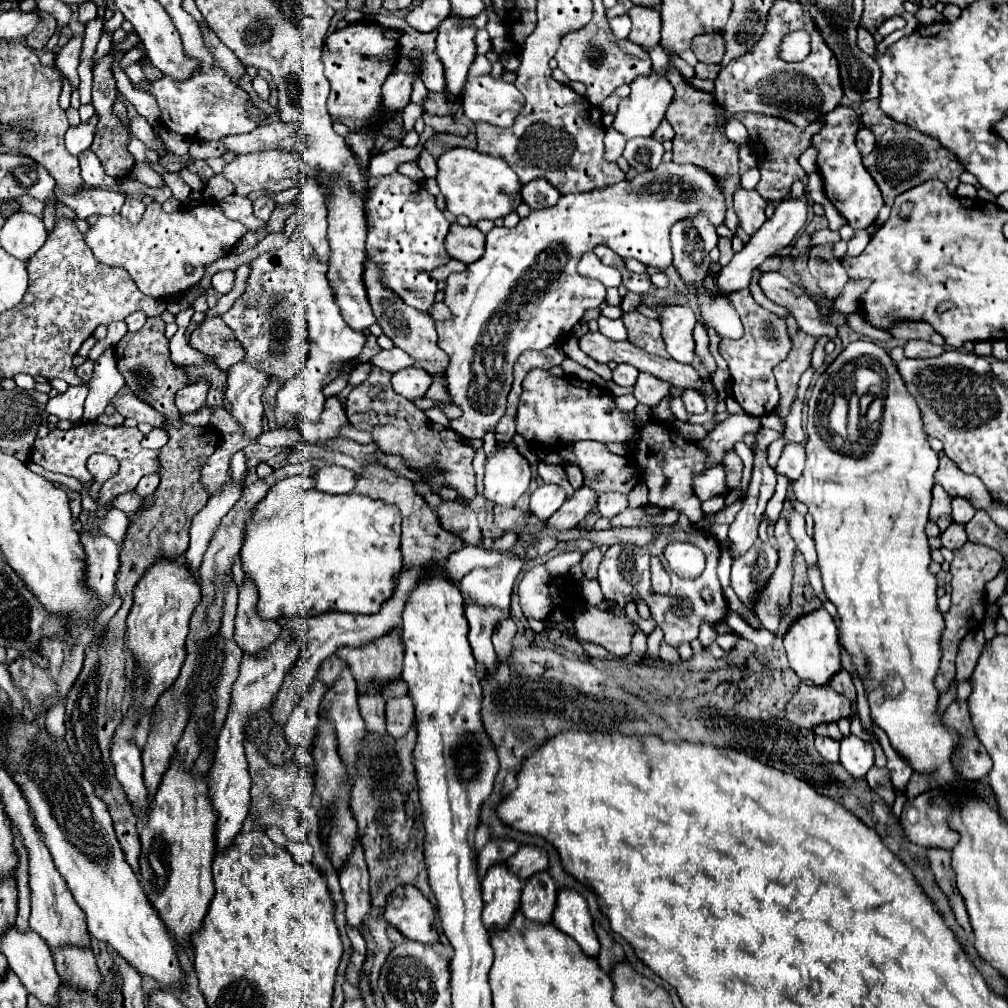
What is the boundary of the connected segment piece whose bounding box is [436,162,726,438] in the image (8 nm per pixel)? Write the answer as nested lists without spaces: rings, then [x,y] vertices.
[[[662,162],[656,170],[646,170],[644,174],[638,174],[634,176],[632,180],[622,180],[618,184],[612,184],[612,186],[604,186],[602,190],[592,190],[592,192],[582,192],[582,194],[568,194],[568,196],[562,196],[558,200],[556,206],[552,208],[546,208],[546,210],[532,210],[528,218],[522,218],[520,224],[516,228],[506,228],[506,226],[494,226],[488,234],[486,234],[486,252],[480,260],[476,260],[474,264],[470,264],[466,268],[466,272],[462,274],[450,274],[448,276],[448,284],[446,284],[446,304],[448,308],[452,310],[452,320],[446,320],[446,322],[436,322],[436,330],[438,330],[438,346],[450,356],[450,364],[448,364],[448,370],[444,374],[444,382],[446,382],[446,388],[452,396],[452,402],[458,404],[462,408],[462,418],[460,420],[452,420],[452,430],[458,432],[460,436],[464,438],[482,438],[488,428],[496,426],[498,420],[502,418],[502,414],[506,412],[506,396],[510,392],[510,386],[512,386],[512,366],[514,362],[518,360],[518,356],[524,352],[524,350],[544,350],[564,338],[568,338],[572,334],[572,328],[582,320],[584,312],[586,310],[592,310],[592,308],[598,308],[604,300],[606,300],[606,290],[602,288],[600,282],[596,280],[586,280],[582,278],[578,272],[576,272],[576,266],[582,258],[584,252],[590,252],[594,250],[596,246],[604,244],[604,246],[610,246],[612,250],[619,256],[624,258],[634,258],[642,264],[646,264],[648,268],[656,268],[656,270],[664,270],[672,264],[672,250],[670,250],[670,226],[674,226],[676,222],[680,220],[688,220],[688,218],[694,218],[698,212],[704,212],[708,216],[708,220],[712,222],[712,226],[720,226],[724,224],[724,216],[726,216],[726,202],[724,202],[724,192],[720,190],[720,182],[716,182],[716,178],[712,178],[712,174],[708,174],[708,170],[700,170],[700,166],[692,166],[690,162],[688,164],[676,164],[676,162]]]

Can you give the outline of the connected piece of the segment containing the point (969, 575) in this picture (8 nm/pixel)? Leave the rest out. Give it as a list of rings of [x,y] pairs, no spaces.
[[[966,542],[962,548],[954,550],[954,562],[952,562],[952,568],[950,568],[950,574],[952,574],[952,606],[944,614],[944,620],[946,620],[946,628],[944,628],[944,634],[942,634],[942,652],[944,654],[942,654],[942,662],[940,662],[936,680],[934,680],[940,694],[944,694],[948,690],[950,682],[956,676],[954,662],[956,662],[956,652],[958,652],[958,646],[960,646],[962,638],[974,626],[978,626],[980,620],[982,620],[982,614],[986,610],[984,586],[986,586],[986,582],[990,582],[1002,570],[1002,564],[1004,564],[1004,558],[988,546]]]

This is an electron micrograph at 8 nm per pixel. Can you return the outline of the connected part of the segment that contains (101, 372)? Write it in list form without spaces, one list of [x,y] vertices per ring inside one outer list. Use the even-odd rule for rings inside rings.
[[[108,349],[94,362],[94,372],[88,382],[88,398],[82,420],[92,422],[100,414],[104,414],[104,408],[110,404],[110,400],[122,386],[124,376],[118,372],[116,354]]]

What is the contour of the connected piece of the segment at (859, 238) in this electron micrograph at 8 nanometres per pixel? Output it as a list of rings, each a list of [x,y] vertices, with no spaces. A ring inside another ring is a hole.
[[[858,230],[858,232],[856,232],[856,238],[852,238],[852,240],[848,242],[848,256],[850,256],[850,258],[860,256],[862,250],[866,248],[866,244],[868,244],[868,234],[866,234],[866,230]]]

